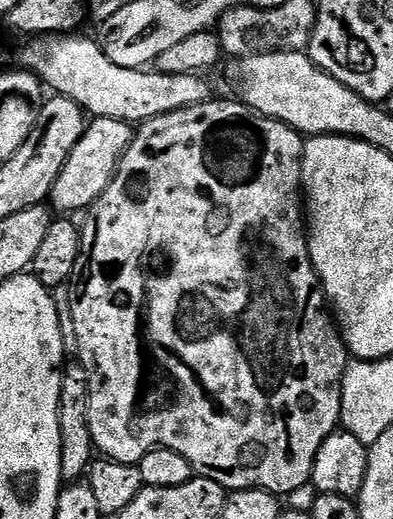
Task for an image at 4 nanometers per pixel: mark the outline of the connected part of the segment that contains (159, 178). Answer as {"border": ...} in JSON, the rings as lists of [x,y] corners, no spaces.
{"border":[[[214,98],[214,99],[211,99],[211,100],[210,100],[210,101],[209,101],[209,102],[205,102],[205,103],[202,103],[202,104],[195,104],[195,105],[194,105],[194,106],[192,106],[192,107],[190,107],[190,108],[184,108],[184,109],[182,109],[182,111],[180,111],[180,112],[171,112],[171,113],[170,113],[170,114],[164,114],[164,115],[162,115],[162,116],[160,116],[160,117],[159,117],[159,118],[157,118],[157,119],[156,119],[156,120],[147,120],[147,122],[146,122],[146,123],[145,123],[145,124],[141,124],[141,125],[139,125],[139,127],[137,127],[137,128],[136,128],[136,129],[135,129],[135,132],[134,132],[134,135],[133,135],[133,138],[132,138],[132,141],[131,141],[131,142],[130,142],[130,144],[129,144],[129,146],[128,146],[128,148],[127,148],[127,149],[126,149],[126,150],[125,150],[125,152],[124,152],[124,156],[123,156],[123,157],[122,157],[122,158],[121,158],[121,160],[120,160],[120,167],[119,167],[119,168],[118,168],[118,170],[117,170],[117,172],[116,172],[116,176],[115,176],[115,177],[114,177],[114,178],[113,178],[113,180],[112,180],[112,181],[111,181],[111,182],[110,182],[110,184],[109,184],[109,186],[108,186],[108,188],[106,188],[106,190],[105,190],[105,192],[104,192],[104,193],[103,193],[103,194],[101,194],[101,196],[100,196],[100,199],[99,199],[99,200],[98,200],[98,201],[97,201],[97,202],[96,202],[96,203],[95,203],[95,204],[94,204],[94,205],[92,205],[92,207],[91,207],[91,208],[90,208],[90,214],[92,214],[92,224],[88,224],[88,225],[86,225],[86,226],[84,226],[84,225],[83,225],[83,228],[82,228],[82,235],[81,235],[81,237],[80,237],[80,257],[78,257],[78,258],[77,258],[77,264],[76,264],[76,270],[75,270],[75,273],[74,273],[74,279],[73,279],[73,280],[72,280],[72,281],[71,281],[71,284],[70,284],[70,287],[71,287],[71,286],[72,286],[72,292],[71,292],[71,291],[70,291],[70,295],[69,295],[69,296],[68,296],[68,301],[69,301],[69,302],[70,302],[70,306],[71,306],[71,307],[72,307],[72,313],[73,313],[73,314],[74,314],[74,334],[75,334],[75,335],[76,335],[76,346],[75,346],[75,351],[76,351],[76,352],[77,352],[77,353],[79,353],[79,352],[80,352],[80,356],[78,356],[78,360],[79,360],[79,363],[81,363],[81,364],[83,364],[83,365],[84,365],[84,369],[85,369],[85,370],[86,370],[86,374],[87,374],[87,375],[88,375],[88,385],[89,385],[89,386],[90,386],[90,402],[89,402],[89,403],[88,403],[88,417],[89,417],[89,418],[90,418],[90,434],[91,434],[91,435],[92,435],[92,447],[93,447],[93,449],[95,449],[95,451],[96,451],[96,452],[97,452],[97,453],[99,453],[99,455],[100,455],[100,456],[101,456],[101,457],[104,457],[104,458],[107,458],[107,459],[109,459],[109,460],[115,460],[115,461],[116,461],[116,463],[117,463],[117,464],[134,464],[134,465],[139,465],[139,462],[140,462],[140,460],[141,460],[141,459],[142,459],[142,458],[146,458],[146,454],[150,454],[150,453],[151,453],[151,452],[152,452],[152,451],[153,451],[153,450],[155,450],[155,448],[169,448],[169,449],[170,449],[170,450],[174,450],[174,451],[175,451],[175,452],[177,452],[177,453],[178,453],[178,454],[182,454],[182,458],[186,458],[186,462],[190,462],[190,466],[191,466],[191,467],[192,467],[192,470],[193,470],[193,473],[195,473],[195,475],[196,475],[196,476],[197,476],[197,477],[200,477],[200,478],[203,478],[203,479],[206,479],[206,480],[213,480],[213,481],[214,481],[214,482],[218,482],[218,483],[219,483],[219,484],[220,484],[220,485],[221,485],[221,486],[223,486],[223,488],[225,488],[225,489],[226,489],[226,490],[239,490],[239,489],[242,489],[242,488],[262,488],[262,489],[264,489],[264,491],[265,491],[265,492],[270,492],[270,493],[273,493],[273,494],[281,494],[281,493],[280,493],[280,492],[296,492],[296,491],[298,491],[298,490],[299,490],[299,488],[300,488],[300,487],[302,487],[302,486],[303,486],[303,484],[305,484],[305,485],[307,485],[307,484],[308,484],[308,483],[309,483],[309,481],[311,481],[311,479],[312,479],[312,471],[313,471],[313,470],[314,470],[314,458],[315,458],[315,457],[316,457],[316,455],[317,455],[317,454],[318,454],[318,450],[319,450],[319,449],[320,449],[320,447],[321,447],[321,446],[322,446],[322,442],[326,442],[326,438],[327,438],[327,437],[328,437],[328,436],[331,436],[331,435],[332,435],[332,433],[333,433],[333,432],[335,432],[335,431],[337,431],[337,428],[338,428],[338,425],[339,425],[339,424],[340,424],[340,407],[341,407],[341,406],[342,406],[342,382],[343,382],[343,381],[344,381],[344,375],[345,375],[345,374],[346,374],[346,370],[347,370],[347,369],[348,369],[348,365],[349,365],[349,363],[350,363],[350,353],[349,353],[349,351],[348,351],[348,349],[347,349],[347,348],[345,348],[345,346],[344,346],[344,340],[343,340],[343,338],[341,338],[341,337],[340,337],[340,329],[339,329],[339,327],[338,327],[338,325],[337,325],[337,323],[336,323],[336,321],[335,321],[335,319],[334,319],[334,316],[333,316],[333,313],[332,313],[332,312],[331,312],[331,311],[330,311],[330,308],[329,308],[329,305],[328,305],[328,304],[327,304],[327,303],[326,303],[326,297],[325,297],[325,294],[324,294],[324,289],[323,289],[323,287],[322,287],[322,285],[321,285],[321,283],[320,283],[320,279],[318,279],[318,278],[317,278],[317,277],[316,277],[316,271],[315,271],[315,270],[314,270],[314,266],[313,266],[313,265],[312,265],[312,259],[311,259],[311,258],[310,258],[310,254],[309,254],[309,253],[308,253],[308,238],[307,238],[307,235],[306,235],[306,212],[305,212],[305,209],[304,209],[304,208],[303,208],[303,207],[302,207],[302,166],[303,166],[303,165],[304,165],[304,142],[305,142],[305,137],[304,137],[304,136],[303,136],[303,135],[301,135],[301,133],[299,133],[299,132],[295,132],[295,131],[294,131],[294,130],[293,130],[293,129],[292,129],[292,128],[291,128],[291,127],[290,127],[290,126],[289,126],[289,124],[284,124],[284,123],[283,123],[283,122],[282,122],[282,121],[280,121],[280,120],[272,120],[272,119],[271,119],[271,118],[269,118],[269,116],[262,116],[262,115],[260,115],[260,113],[259,113],[259,112],[256,112],[256,111],[255,111],[255,110],[254,110],[254,109],[253,109],[253,108],[249,108],[249,107],[248,107],[248,105],[247,105],[247,104],[245,104],[245,103],[243,103],[243,102],[237,102],[237,104],[235,104],[235,102],[234,102],[234,101],[232,101],[232,100],[216,100],[216,99],[217,99],[217,98]]]}

